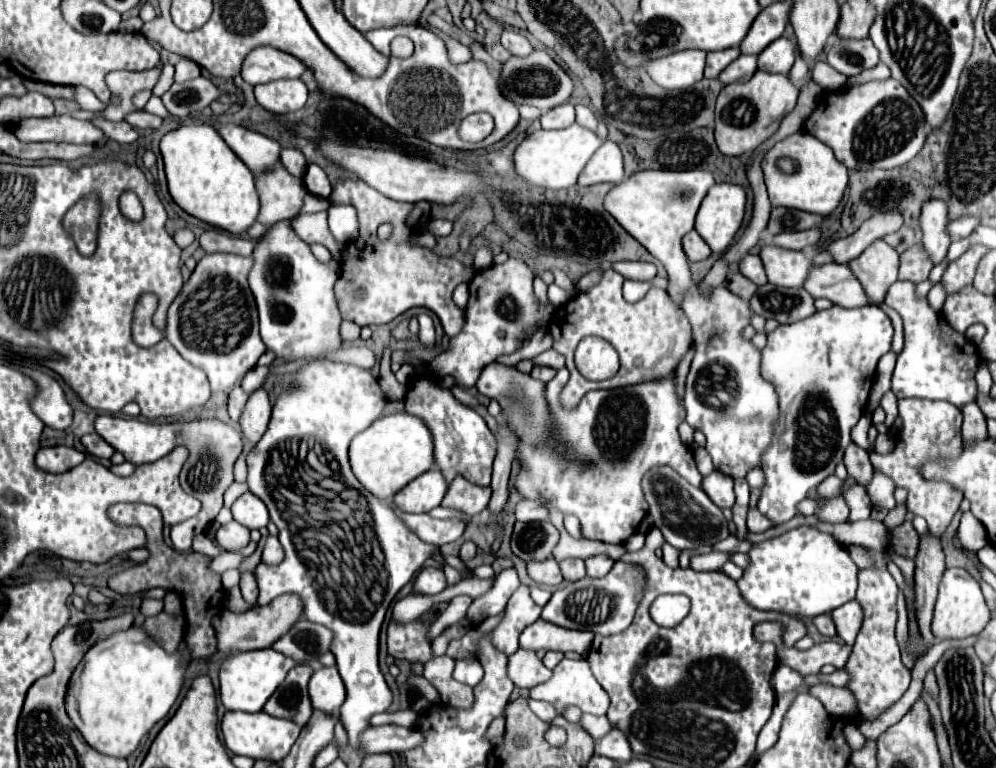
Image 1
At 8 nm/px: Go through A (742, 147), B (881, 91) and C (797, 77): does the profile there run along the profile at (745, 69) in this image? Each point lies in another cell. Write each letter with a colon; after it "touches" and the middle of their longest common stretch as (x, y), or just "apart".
A: touches (742, 81)
B: apart
C: apart

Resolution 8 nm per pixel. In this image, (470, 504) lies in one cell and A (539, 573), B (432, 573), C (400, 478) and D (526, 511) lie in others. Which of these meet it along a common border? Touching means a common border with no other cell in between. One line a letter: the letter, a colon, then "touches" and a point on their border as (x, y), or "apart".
A: apart
B: apart
C: apart
D: apart

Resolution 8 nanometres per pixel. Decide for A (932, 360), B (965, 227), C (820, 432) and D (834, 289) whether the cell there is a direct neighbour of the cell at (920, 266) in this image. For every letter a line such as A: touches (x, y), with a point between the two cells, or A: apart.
A: touches (906, 280)
B: apart
C: apart
D: apart

